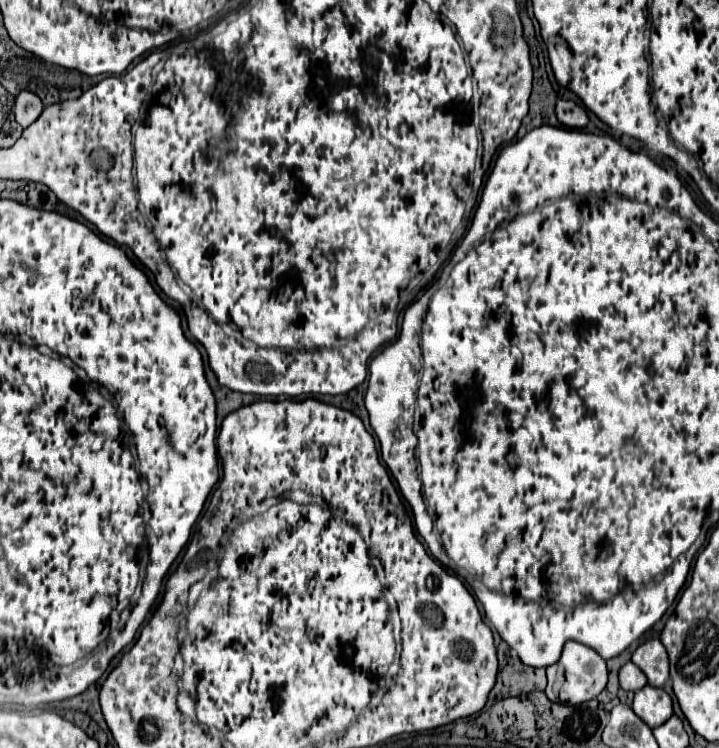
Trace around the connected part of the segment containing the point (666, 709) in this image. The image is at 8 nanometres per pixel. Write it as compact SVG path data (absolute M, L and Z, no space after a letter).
M644 686L636 692L632 710L640 720L644 720L650 728L664 724L672 716L672 698L662 688Z

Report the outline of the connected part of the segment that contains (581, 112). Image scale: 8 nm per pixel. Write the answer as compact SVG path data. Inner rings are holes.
M570 100L556 102L556 116L568 128L584 128L588 124L586 108L576 102L570 102Z

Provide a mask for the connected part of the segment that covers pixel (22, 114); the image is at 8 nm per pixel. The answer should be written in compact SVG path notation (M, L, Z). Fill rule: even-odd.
M20 92L16 96L16 104L14 104L14 116L16 116L16 122L26 128L30 122L34 122L40 114L42 114L44 106L42 106L42 100L34 94L34 92Z

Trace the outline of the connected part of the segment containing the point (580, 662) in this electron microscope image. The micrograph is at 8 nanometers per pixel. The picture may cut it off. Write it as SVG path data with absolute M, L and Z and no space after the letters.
M566 642L562 650L562 658L556 664L548 666L546 674L548 674L546 696L556 704L568 704L568 706L584 704L596 698L606 688L606 682L608 682L606 662L592 648L586 648L578 642Z

